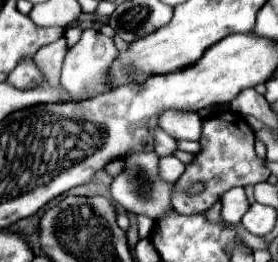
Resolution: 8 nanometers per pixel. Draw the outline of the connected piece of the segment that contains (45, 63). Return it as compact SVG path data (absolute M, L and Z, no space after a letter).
M59 38L47 46L43 46L37 54L35 54L35 64L41 72L45 72L45 76L49 78L49 82L53 86L59 86L59 76L61 76L61 66L63 66L63 58L67 54L67 42L65 38Z

